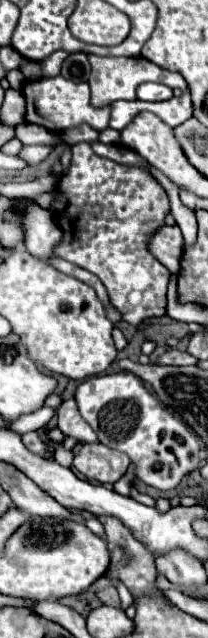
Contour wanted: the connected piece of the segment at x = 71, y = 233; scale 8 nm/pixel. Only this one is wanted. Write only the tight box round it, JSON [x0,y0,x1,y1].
[53,142,171,324]

